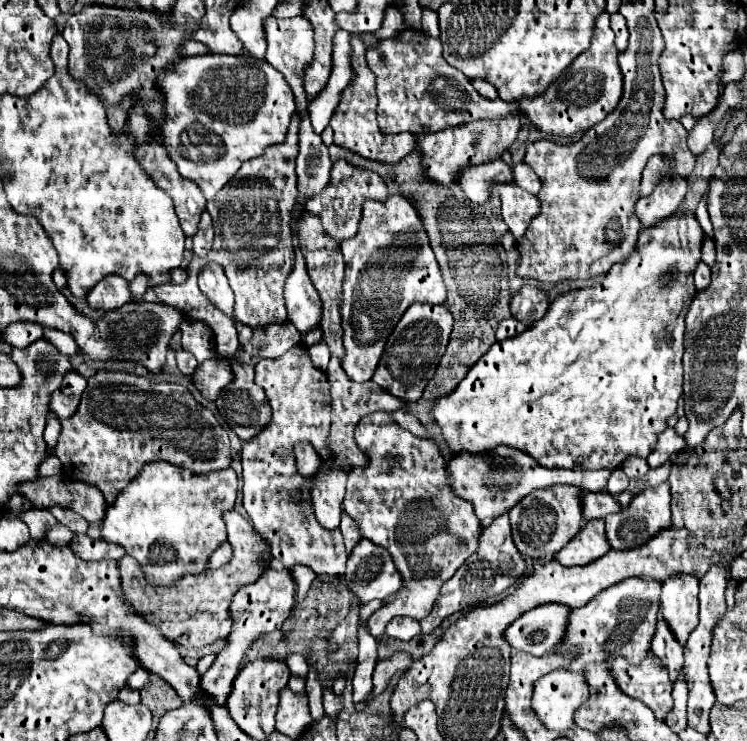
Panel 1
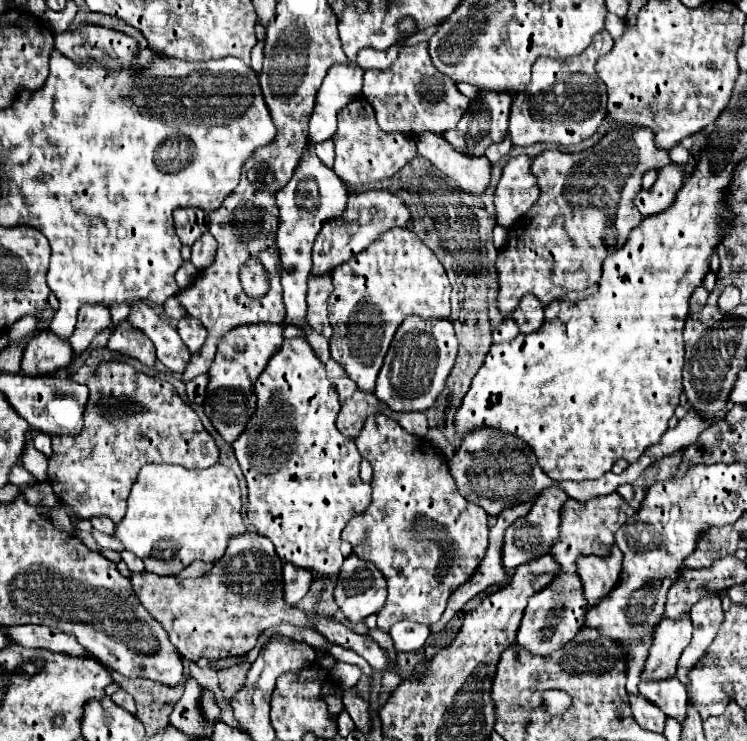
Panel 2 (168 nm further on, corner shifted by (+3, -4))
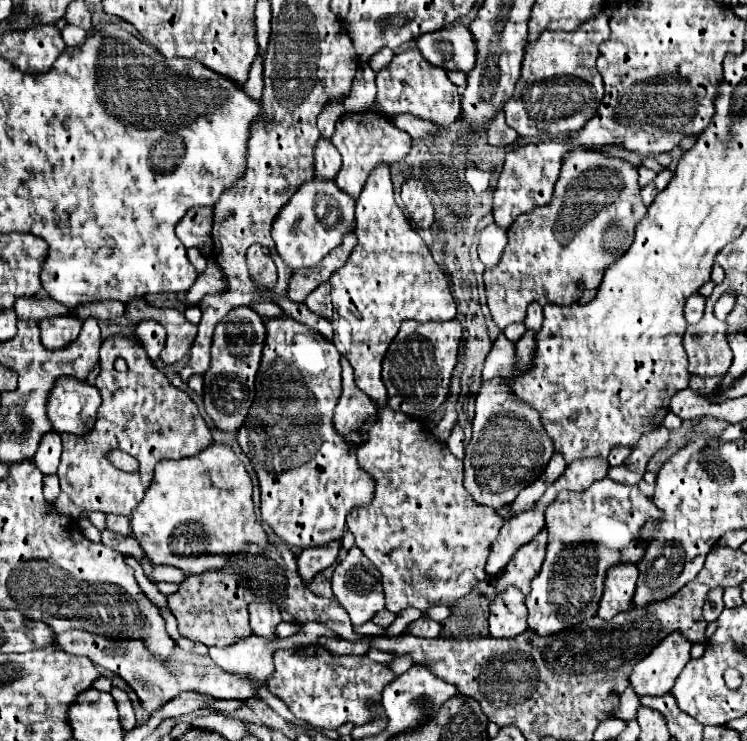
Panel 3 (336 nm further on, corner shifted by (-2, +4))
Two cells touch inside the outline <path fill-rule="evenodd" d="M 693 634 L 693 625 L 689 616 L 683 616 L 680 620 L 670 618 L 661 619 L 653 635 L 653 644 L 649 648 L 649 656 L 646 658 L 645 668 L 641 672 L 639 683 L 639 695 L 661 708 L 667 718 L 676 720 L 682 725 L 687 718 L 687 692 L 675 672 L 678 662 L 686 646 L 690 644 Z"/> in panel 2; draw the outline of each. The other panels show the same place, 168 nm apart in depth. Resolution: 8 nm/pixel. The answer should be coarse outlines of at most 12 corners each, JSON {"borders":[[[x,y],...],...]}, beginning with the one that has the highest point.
{"borders":[[[689,616],[661,619],[641,681],[675,677],[690,644]],[[677,677],[641,681],[639,695],[682,725],[687,692]]]}

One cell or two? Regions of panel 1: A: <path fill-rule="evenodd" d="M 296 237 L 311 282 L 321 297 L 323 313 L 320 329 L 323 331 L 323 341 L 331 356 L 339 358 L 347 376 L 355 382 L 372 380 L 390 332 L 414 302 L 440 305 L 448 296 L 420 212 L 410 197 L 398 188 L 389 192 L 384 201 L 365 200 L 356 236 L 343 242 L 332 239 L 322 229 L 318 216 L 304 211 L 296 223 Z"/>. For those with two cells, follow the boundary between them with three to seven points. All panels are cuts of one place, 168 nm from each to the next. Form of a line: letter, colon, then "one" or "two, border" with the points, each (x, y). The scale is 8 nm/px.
A: two, border (340, 242), (345, 265), (340, 302), (344, 347), (342, 361)

